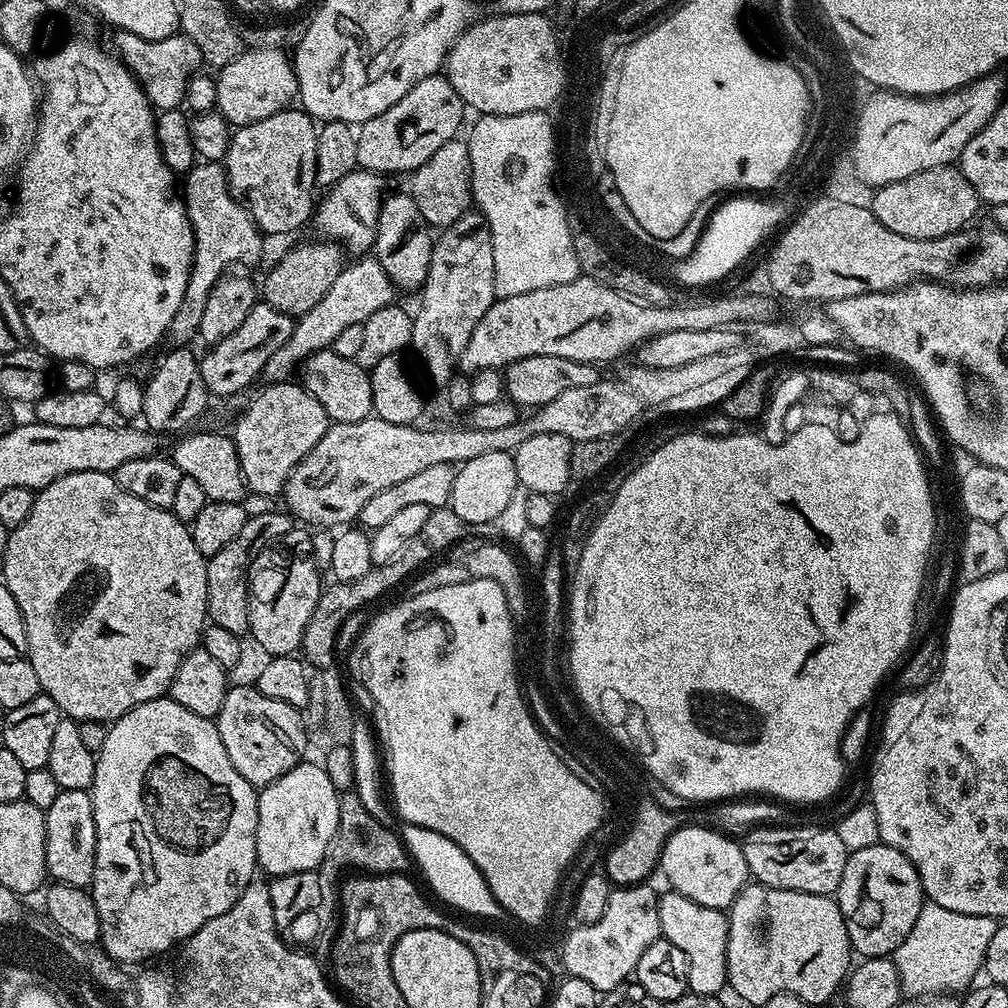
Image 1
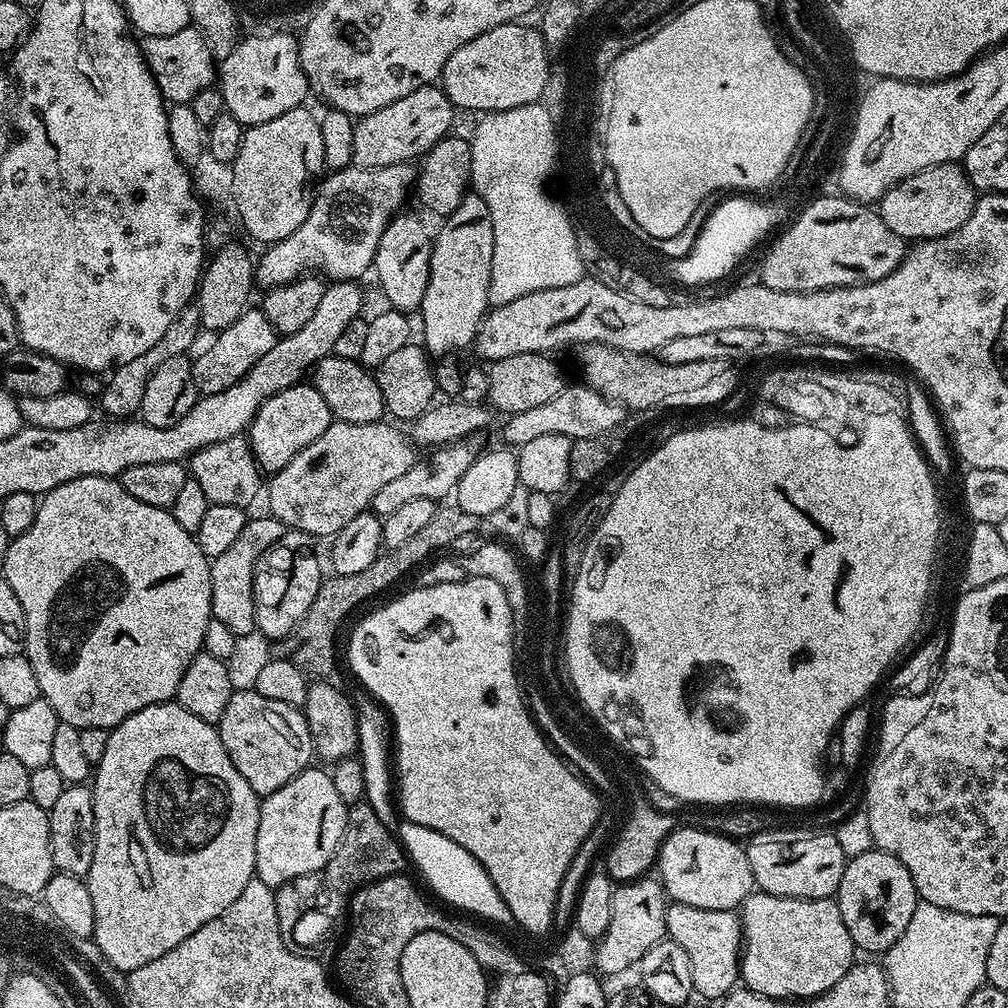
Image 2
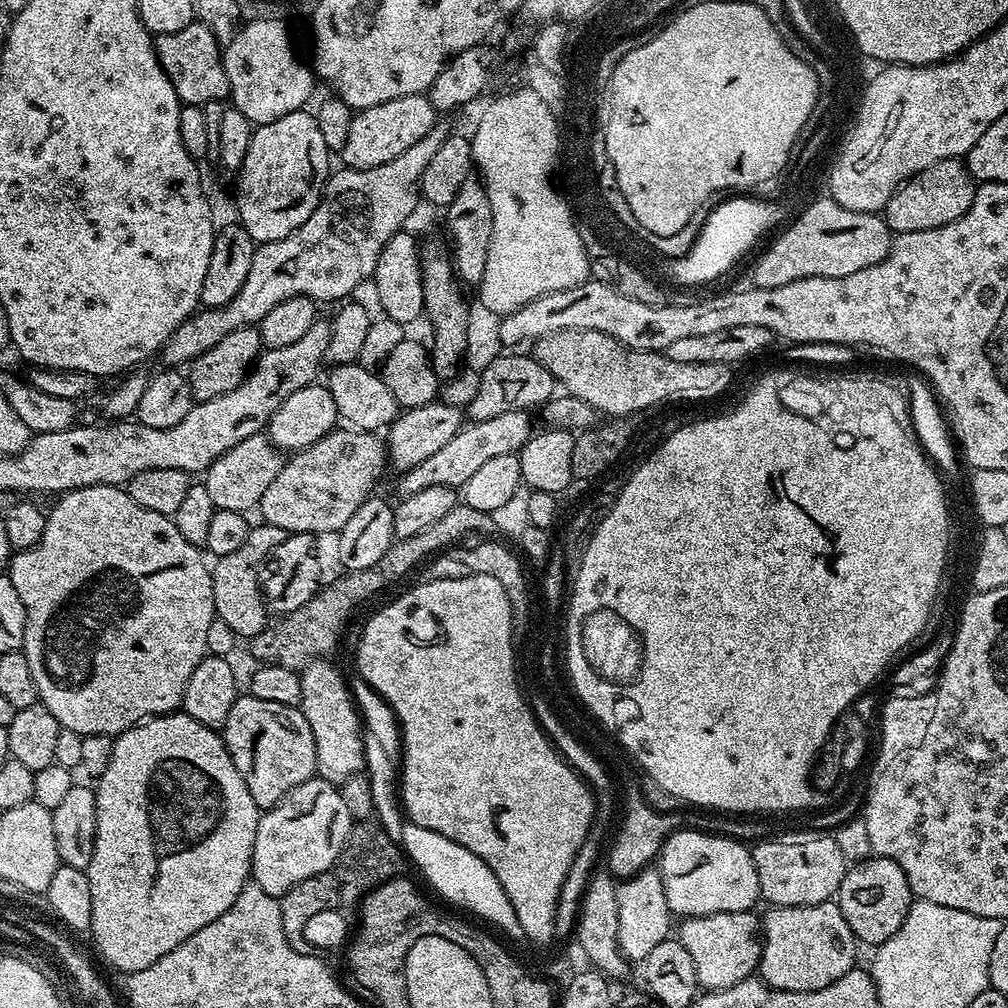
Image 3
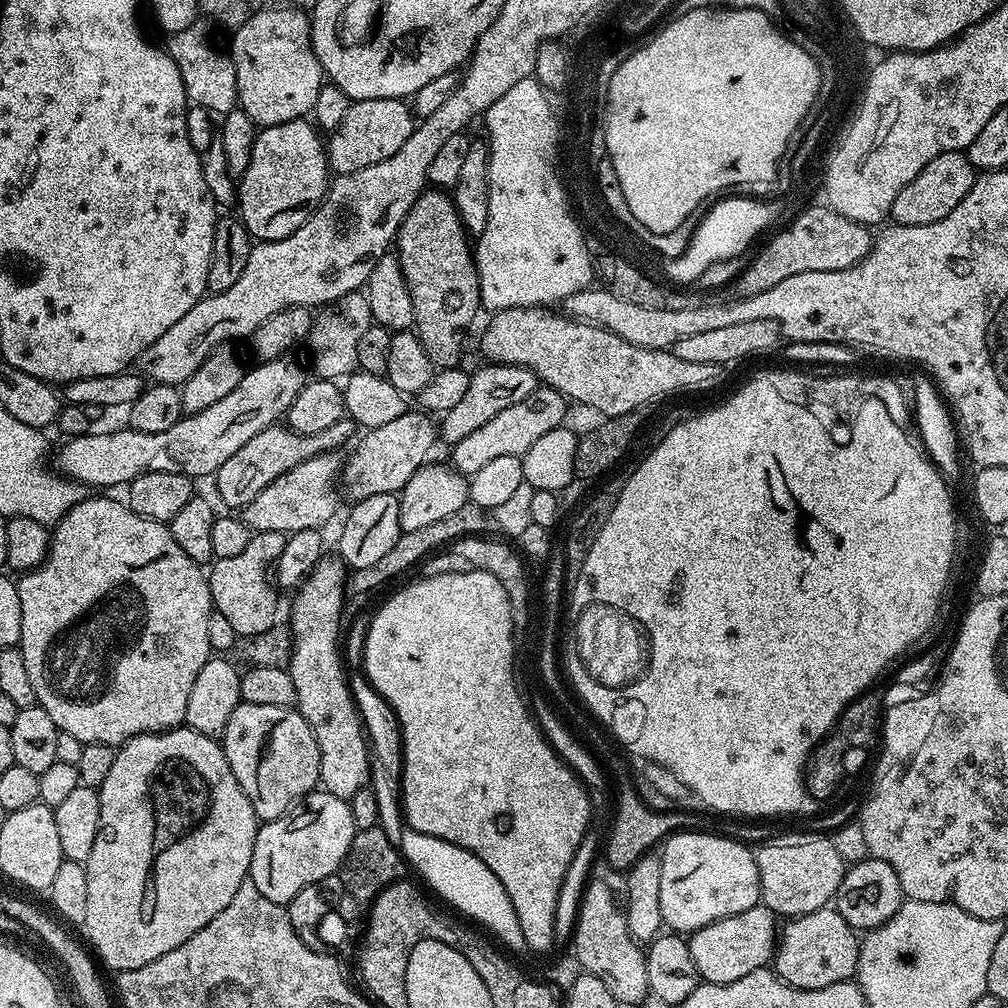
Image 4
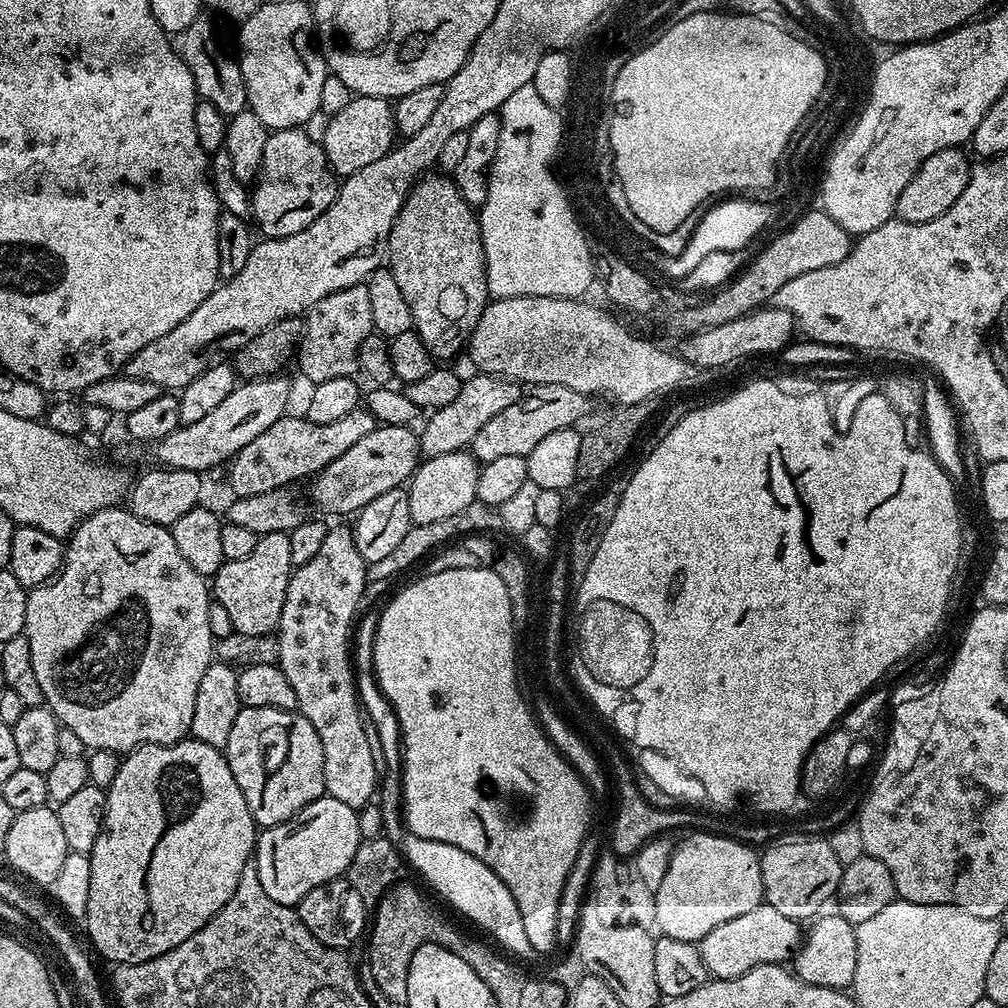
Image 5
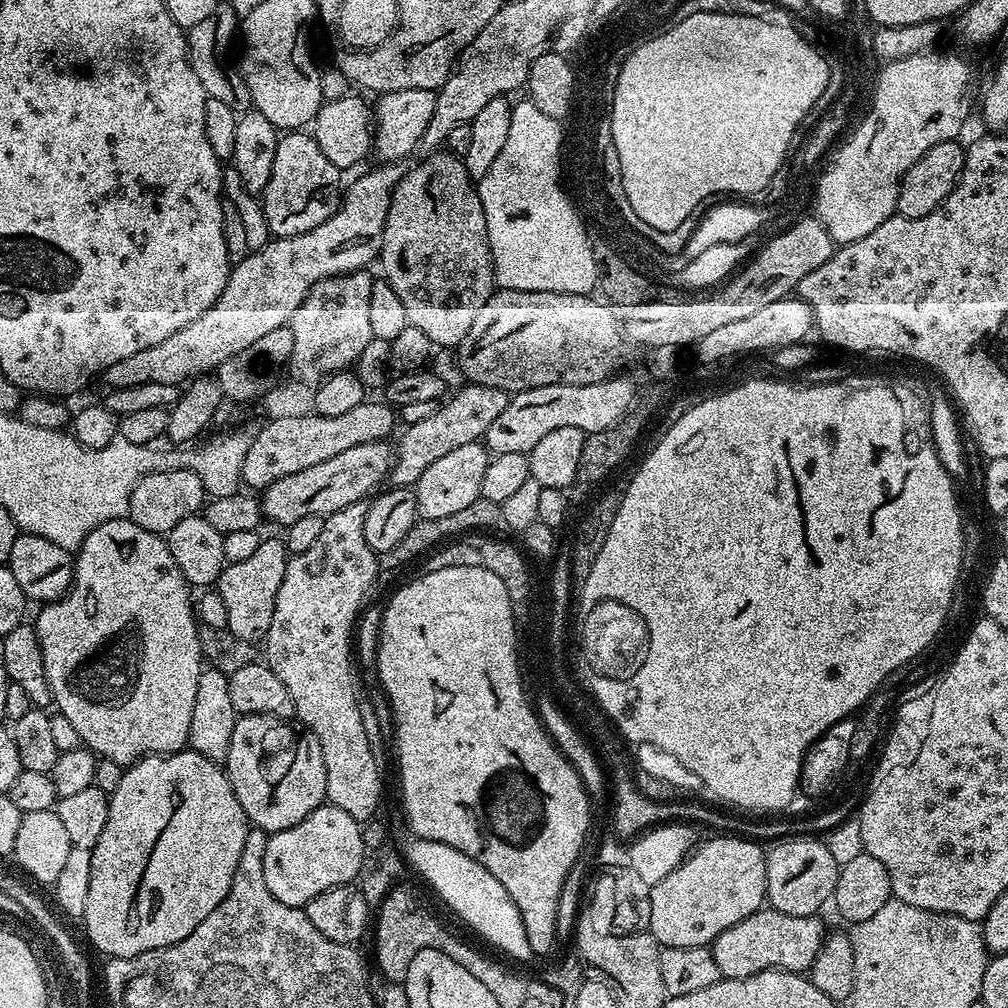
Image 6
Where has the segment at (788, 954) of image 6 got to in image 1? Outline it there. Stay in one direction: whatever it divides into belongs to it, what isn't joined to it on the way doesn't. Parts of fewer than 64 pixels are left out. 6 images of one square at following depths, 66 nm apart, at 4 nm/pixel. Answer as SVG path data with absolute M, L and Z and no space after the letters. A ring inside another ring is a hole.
M665 892L666 894L660 896L658 906L660 934L663 939L674 942L674 946L678 946L682 954L686 954L688 992L694 996L715 996L723 993L728 975L724 961L728 941L727 915L721 909L707 908L677 892Z

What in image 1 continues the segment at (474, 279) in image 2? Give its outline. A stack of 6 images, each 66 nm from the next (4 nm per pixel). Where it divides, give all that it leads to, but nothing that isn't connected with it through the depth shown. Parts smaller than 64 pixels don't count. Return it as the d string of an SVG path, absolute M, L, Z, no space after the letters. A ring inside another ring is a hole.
M469 210L458 218L449 228L443 229L435 237L430 258L430 270L426 282L419 289L420 309L415 309L412 317L411 351L416 351L418 359L424 363L428 376L440 386L447 385L448 380L457 371L460 356L466 350L466 342L474 332L474 326L482 322L486 310L498 299L494 282L494 242L486 218L478 210Z

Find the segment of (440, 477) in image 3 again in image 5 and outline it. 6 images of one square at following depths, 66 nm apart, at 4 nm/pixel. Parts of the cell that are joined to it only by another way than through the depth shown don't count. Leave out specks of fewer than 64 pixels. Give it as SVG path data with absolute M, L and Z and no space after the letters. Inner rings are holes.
M538 384L525 391L514 406L506 406L499 414L494 414L478 434L474 434L470 451L481 465L494 462L494 458L503 458L505 454L527 456L546 434L554 434L554 430L571 428L579 425L579 420L588 412L589 397L583 396L578 390L570 390L570 386L557 384Z

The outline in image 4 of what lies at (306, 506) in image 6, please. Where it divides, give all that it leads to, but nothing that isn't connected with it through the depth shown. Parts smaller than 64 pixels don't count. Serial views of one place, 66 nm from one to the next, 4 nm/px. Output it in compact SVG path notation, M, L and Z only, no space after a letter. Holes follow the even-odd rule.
M409 410L402 414L402 418L394 418L394 422L386 422L386 426L369 428L363 435L356 453L349 460L347 457L342 468L342 492L352 502L374 494L399 494L418 469L429 463L431 456L428 455L436 440L438 444L438 424L423 410Z

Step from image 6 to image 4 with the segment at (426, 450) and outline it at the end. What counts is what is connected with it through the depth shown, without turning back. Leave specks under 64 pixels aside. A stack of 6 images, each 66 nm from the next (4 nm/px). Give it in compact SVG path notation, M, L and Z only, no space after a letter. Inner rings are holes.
M485 363L472 374L470 390L466 390L466 395L454 406L454 410L443 413L438 424L438 432L443 443L445 440L445 445L451 446L462 442L466 434L471 434L473 430L478 430L478 426L490 422L490 418L494 418L494 414L499 414L501 410L506 410L506 406L514 406L514 402L530 398L530 394L534 394L537 387L538 381L534 373L522 366Z

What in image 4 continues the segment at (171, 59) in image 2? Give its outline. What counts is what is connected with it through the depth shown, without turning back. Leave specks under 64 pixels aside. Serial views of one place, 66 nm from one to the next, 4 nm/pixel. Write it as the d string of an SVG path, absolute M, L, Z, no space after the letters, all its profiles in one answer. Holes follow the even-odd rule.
M197 18L186 30L178 30L167 37L166 51L168 57L178 66L178 74L182 74L182 86L186 90L192 104L202 106L213 114L227 114L237 111L238 78L234 70L234 62L227 51L216 48L212 41L212 32Z

